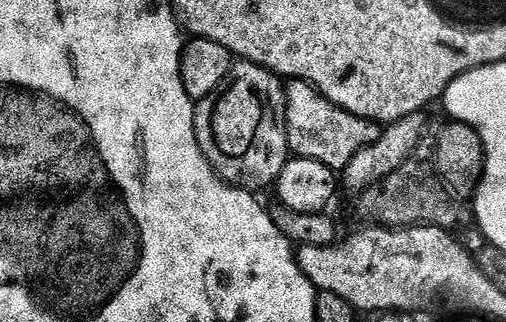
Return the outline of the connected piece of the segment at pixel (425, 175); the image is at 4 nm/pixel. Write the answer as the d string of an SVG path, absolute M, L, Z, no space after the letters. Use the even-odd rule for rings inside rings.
M446 120L443 126L431 125L422 136L422 142L414 149L412 156L396 172L392 172L377 186L369 186L368 198L357 199L358 214L367 218L367 223L376 226L401 228L404 226L441 226L446 223L446 206L469 215L474 201L474 192L482 180L482 169L486 167L486 153L480 136L468 124Z

